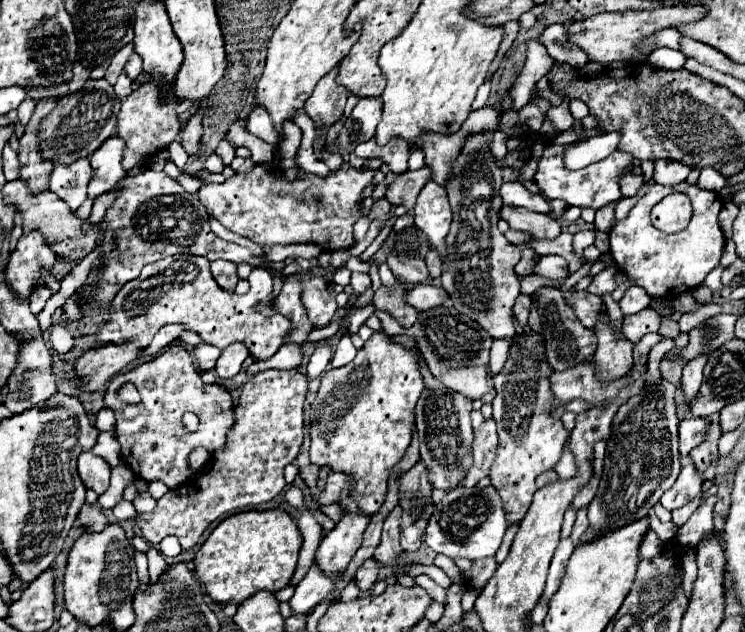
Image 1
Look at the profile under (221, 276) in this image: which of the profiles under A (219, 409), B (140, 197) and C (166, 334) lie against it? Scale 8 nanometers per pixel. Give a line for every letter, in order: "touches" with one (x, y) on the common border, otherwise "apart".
A: apart
B: touches (224, 259)
C: apart

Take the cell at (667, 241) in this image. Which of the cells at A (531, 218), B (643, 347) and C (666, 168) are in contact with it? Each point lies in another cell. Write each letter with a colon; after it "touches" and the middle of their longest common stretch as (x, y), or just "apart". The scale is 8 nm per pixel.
A: apart
B: apart
C: touches (668, 185)

